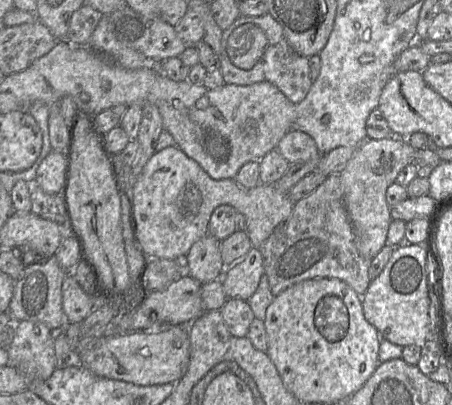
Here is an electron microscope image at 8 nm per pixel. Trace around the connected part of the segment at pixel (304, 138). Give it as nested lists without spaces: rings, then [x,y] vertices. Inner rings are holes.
[[[300,130],[288,132],[278,143],[276,150],[290,164],[320,159],[322,156],[313,138]]]

